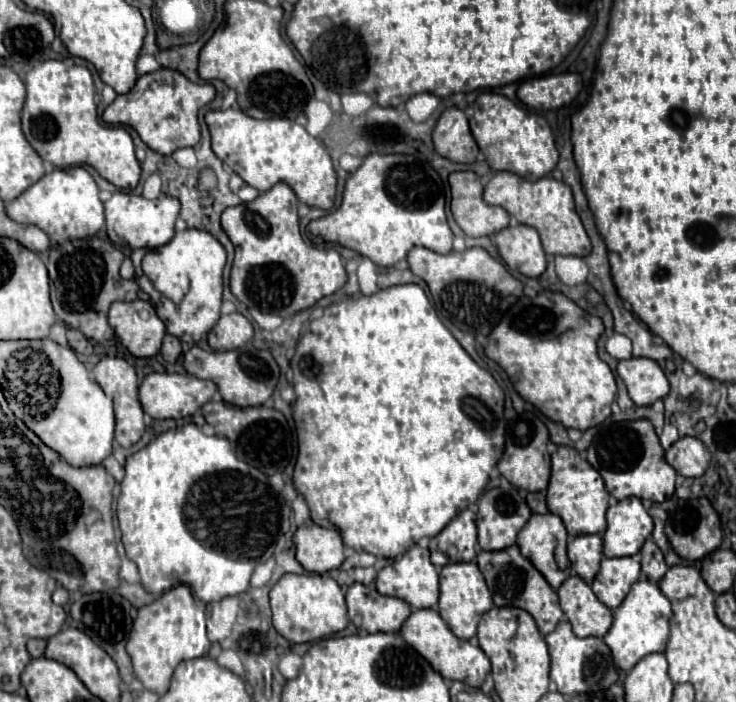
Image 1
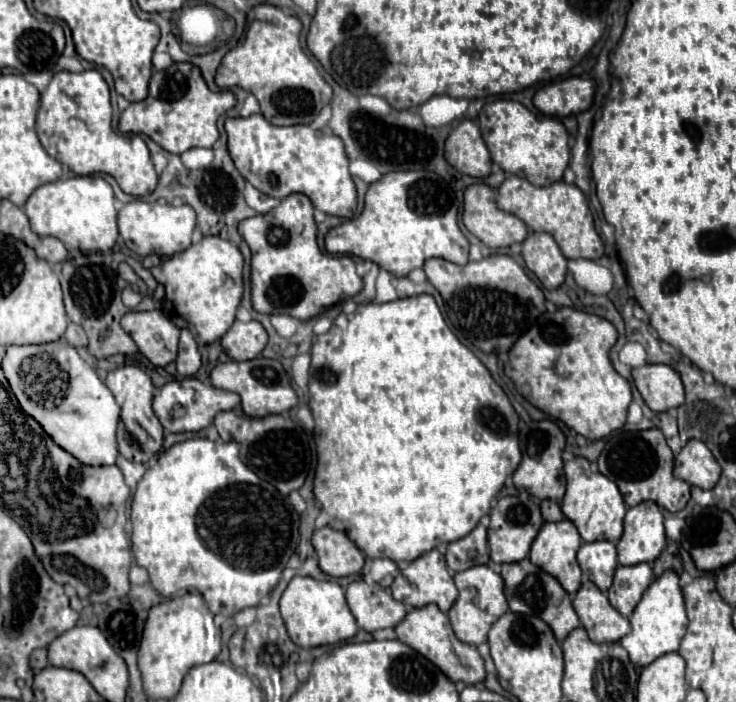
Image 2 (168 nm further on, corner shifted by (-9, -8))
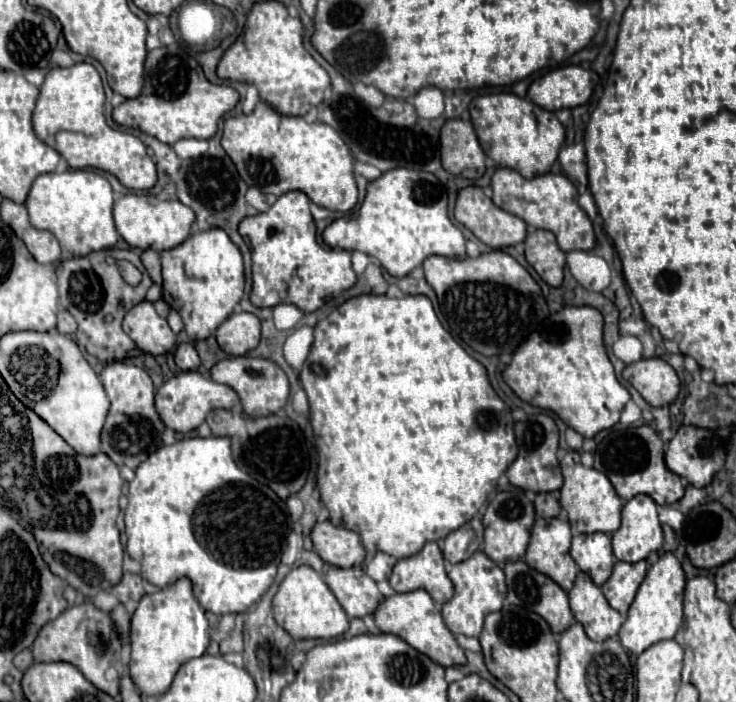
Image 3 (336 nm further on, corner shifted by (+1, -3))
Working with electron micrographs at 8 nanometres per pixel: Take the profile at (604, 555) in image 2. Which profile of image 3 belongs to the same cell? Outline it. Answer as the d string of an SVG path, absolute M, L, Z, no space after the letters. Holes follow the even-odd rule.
M606 533L576 535L572 539L570 557L576 561L580 571L588 573L596 585L602 585L610 577L614 567L610 535Z

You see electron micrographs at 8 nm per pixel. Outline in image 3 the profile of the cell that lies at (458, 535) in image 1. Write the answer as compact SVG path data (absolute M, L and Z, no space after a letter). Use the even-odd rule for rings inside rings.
M480 517L470 519L464 523L460 529L452 531L444 541L442 541L442 555L446 561L460 563L472 557L480 547L482 547L482 537L484 537L484 527Z

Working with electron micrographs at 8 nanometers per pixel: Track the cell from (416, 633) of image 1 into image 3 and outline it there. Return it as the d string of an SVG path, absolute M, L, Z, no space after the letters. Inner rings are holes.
M418 589L414 593L396 593L394 597L384 599L382 605L378 605L378 609L374 611L374 621L382 633L392 633L400 637L402 641L412 645L416 651L428 655L434 663L442 667L456 667L466 663L464 649L458 645L456 637L448 631L440 611L436 609L432 597L424 589Z

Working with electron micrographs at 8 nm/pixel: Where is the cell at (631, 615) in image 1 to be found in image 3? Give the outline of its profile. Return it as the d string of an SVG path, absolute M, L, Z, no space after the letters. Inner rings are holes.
M664 553L646 573L644 581L638 587L638 593L628 609L626 621L620 627L620 643L626 651L640 655L650 645L672 639L683 623L684 571L680 561L672 553Z

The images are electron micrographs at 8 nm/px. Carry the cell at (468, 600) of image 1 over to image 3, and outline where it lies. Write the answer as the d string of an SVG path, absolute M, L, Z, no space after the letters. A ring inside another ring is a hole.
M478 551L470 559L456 563L450 569L448 577L454 583L454 597L450 601L446 601L442 607L444 623L452 633L462 633L466 637L478 637L482 631L482 625L484 625L484 617L492 611L498 611L504 603L504 597L506 597L504 573L490 557L486 557L482 551Z

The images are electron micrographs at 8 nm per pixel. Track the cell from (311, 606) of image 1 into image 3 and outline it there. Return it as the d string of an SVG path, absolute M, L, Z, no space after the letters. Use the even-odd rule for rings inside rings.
M308 565L294 567L280 583L274 601L274 619L292 639L332 639L348 631L348 615L326 585L324 577Z

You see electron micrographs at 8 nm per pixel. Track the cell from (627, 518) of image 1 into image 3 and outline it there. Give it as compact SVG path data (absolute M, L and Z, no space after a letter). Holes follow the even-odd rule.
M636 495L622 507L622 525L612 533L612 549L618 561L636 563L662 547L664 537L656 511L658 505L646 495Z

